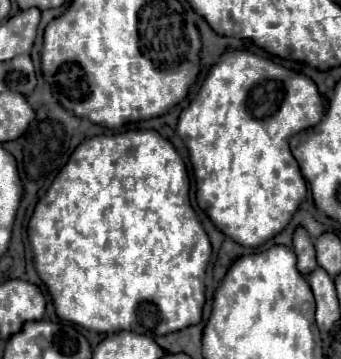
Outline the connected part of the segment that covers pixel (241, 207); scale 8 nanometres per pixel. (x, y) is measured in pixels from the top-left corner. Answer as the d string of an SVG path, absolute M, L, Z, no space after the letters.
M244 50L220 56L196 100L182 110L178 134L190 152L198 206L222 234L258 248L288 226L308 192L288 140L322 116L322 96L308 76Z

